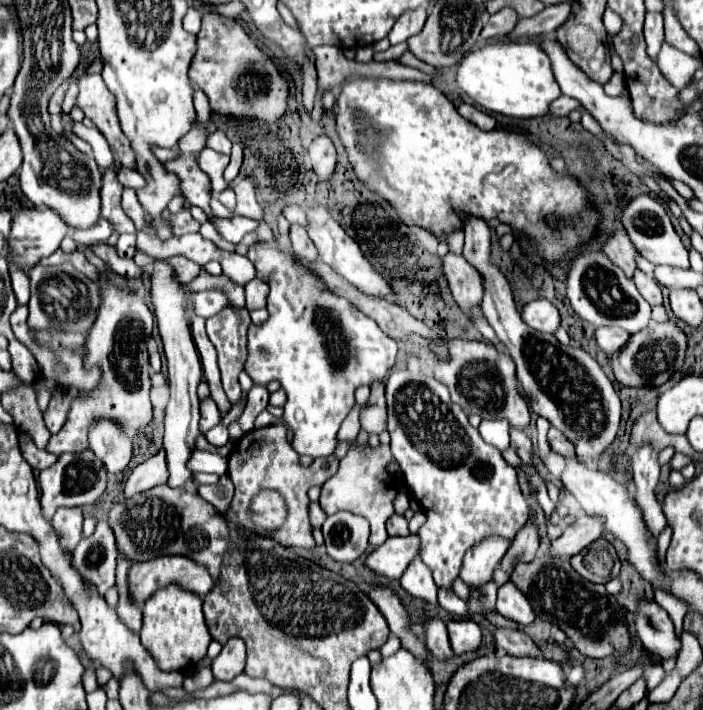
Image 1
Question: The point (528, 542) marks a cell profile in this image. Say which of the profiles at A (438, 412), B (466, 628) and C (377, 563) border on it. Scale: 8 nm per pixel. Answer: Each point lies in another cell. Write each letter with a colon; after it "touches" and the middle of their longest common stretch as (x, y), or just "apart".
A: touches (523, 526)
B: apart
C: apart

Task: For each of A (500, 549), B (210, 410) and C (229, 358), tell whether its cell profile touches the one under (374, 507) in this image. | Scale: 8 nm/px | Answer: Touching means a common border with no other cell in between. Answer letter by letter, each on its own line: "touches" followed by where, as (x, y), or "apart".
A: apart
B: apart
C: apart

